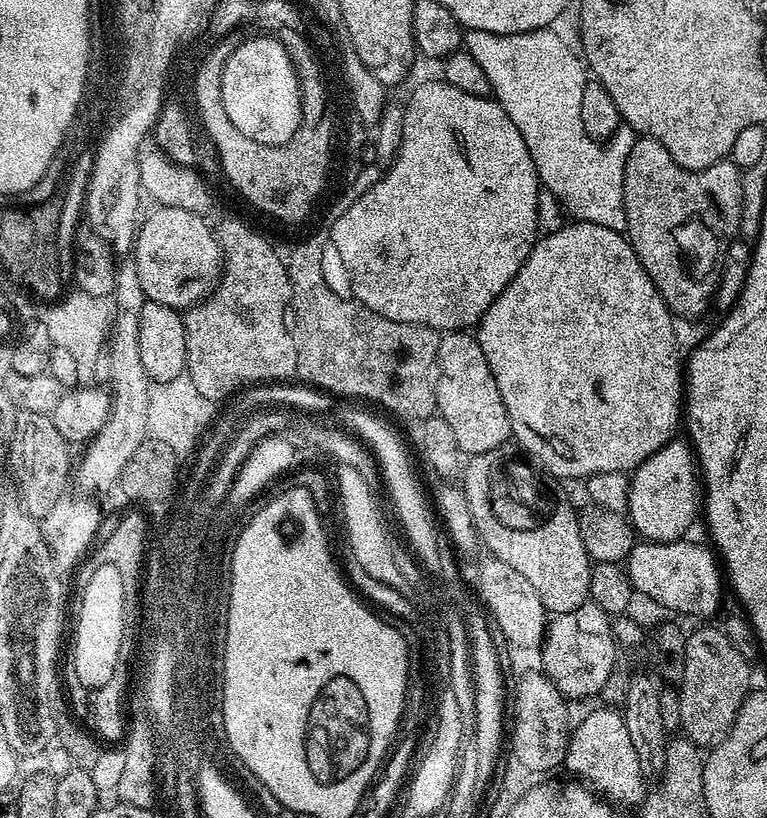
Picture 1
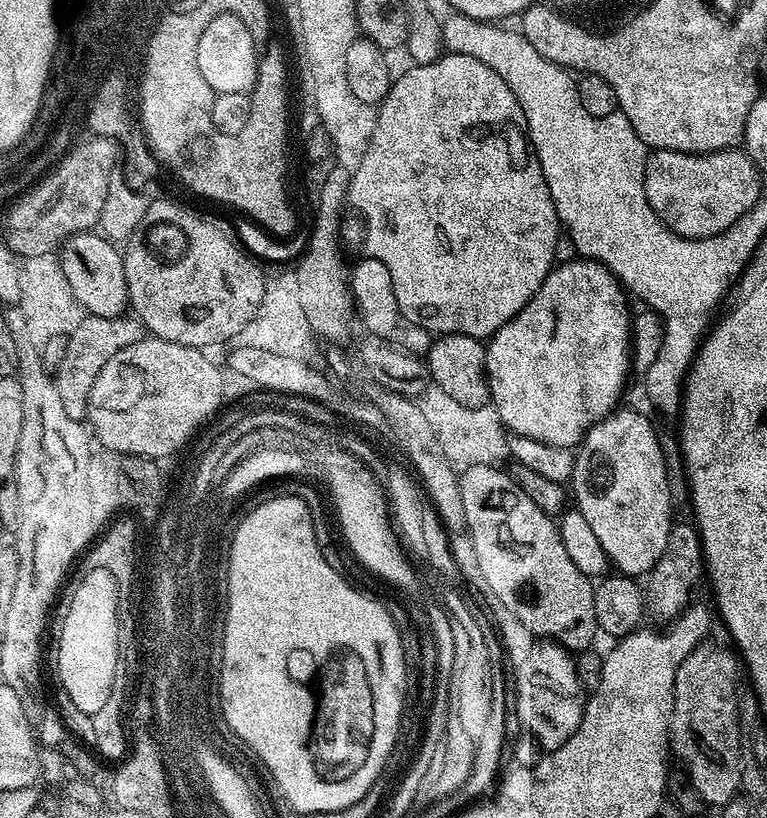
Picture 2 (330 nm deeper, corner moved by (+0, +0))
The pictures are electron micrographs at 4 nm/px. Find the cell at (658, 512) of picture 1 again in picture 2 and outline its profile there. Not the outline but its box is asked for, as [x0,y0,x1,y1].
[570,411,674,578]

